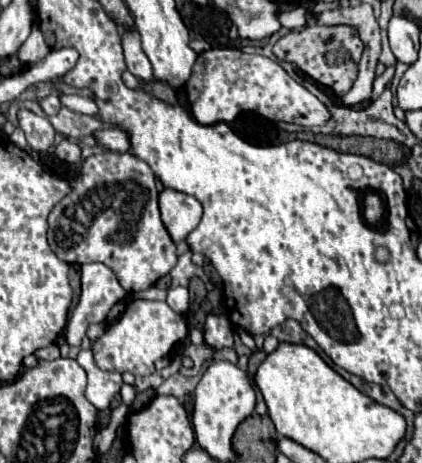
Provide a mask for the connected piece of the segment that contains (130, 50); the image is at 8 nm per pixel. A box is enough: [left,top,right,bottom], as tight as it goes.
[122,33,154,81]

